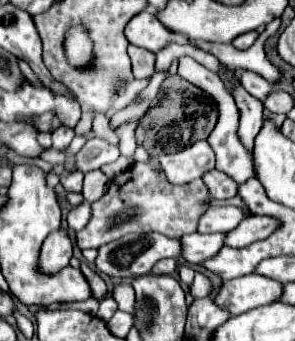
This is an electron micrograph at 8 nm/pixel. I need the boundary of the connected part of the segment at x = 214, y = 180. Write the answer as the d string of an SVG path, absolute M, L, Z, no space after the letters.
M219 170L205 172L203 174L203 182L207 184L211 198L225 200L225 198L233 198L237 194L237 182L231 180L227 174L219 172Z

